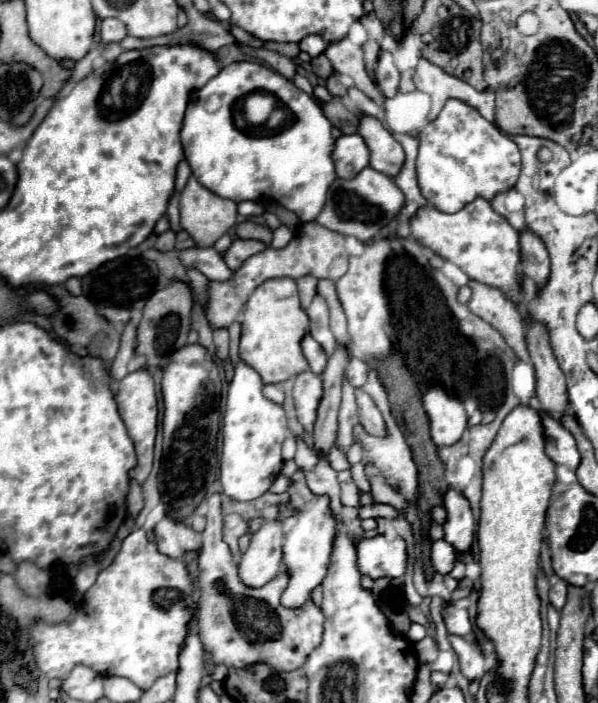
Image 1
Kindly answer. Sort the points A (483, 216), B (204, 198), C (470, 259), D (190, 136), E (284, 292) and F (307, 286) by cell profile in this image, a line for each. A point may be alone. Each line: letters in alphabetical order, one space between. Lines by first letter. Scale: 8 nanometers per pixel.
A C
B
D
E
F

